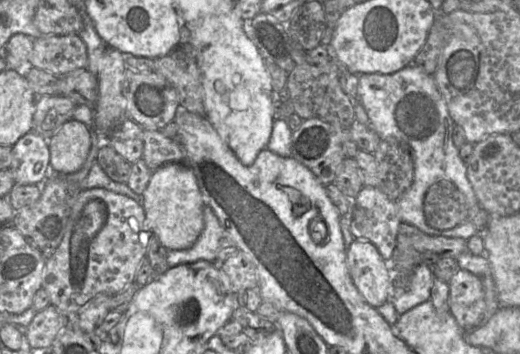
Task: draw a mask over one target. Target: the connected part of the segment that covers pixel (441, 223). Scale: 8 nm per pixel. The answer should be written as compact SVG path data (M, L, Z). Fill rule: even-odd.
M440 178L427 190L423 201L426 223L436 229L452 229L468 218L462 192L450 180Z

